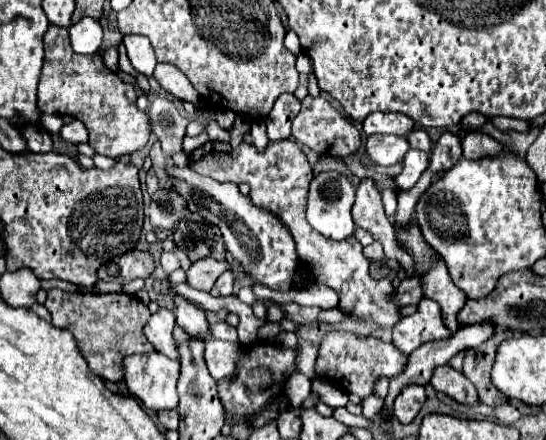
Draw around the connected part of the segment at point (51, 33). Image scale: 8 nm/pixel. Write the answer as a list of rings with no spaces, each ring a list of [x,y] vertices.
[[[51,26],[45,34],[45,62],[39,76],[37,106],[43,114],[75,116],[89,130],[89,144],[97,154],[119,158],[141,150],[149,142],[151,122],[147,112],[137,108],[135,88],[117,74],[105,70],[101,54],[79,56],[69,46],[67,30]]]

